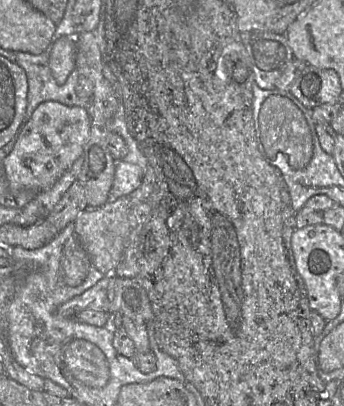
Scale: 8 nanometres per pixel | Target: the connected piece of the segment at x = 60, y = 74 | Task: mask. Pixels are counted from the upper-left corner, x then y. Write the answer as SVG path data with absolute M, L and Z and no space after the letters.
M62 36L54 41L49 67L58 84L63 85L66 83L70 73L76 67L76 59L76 36Z

